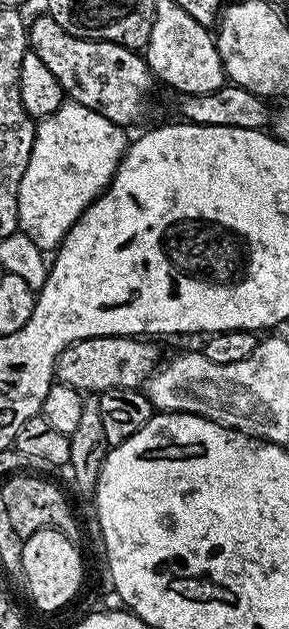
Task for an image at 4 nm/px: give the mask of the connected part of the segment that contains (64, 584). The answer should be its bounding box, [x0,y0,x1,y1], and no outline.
[23,527,85,611]

